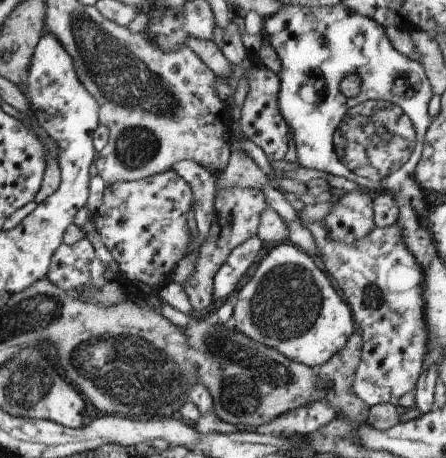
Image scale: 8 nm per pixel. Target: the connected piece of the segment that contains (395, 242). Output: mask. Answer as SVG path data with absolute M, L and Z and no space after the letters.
M322 220L308 222L304 230L313 240L320 268L350 309L354 327L361 338L361 357L349 391L368 406L384 403L396 406L402 395L414 392L423 369L423 360L429 353L429 336L421 295L425 283L423 270L416 264L411 251L406 248L397 224L384 228L374 227L365 237L350 244L329 239Z

